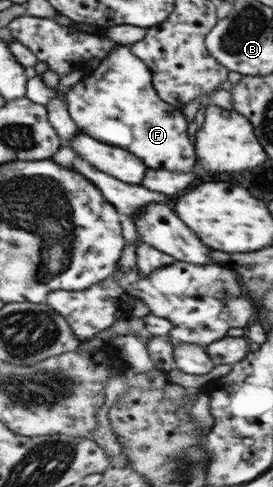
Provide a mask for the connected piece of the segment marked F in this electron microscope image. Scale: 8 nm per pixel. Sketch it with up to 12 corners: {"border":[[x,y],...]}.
{"border":[[118,45],[64,101],[147,169],[196,170],[187,119]]}

